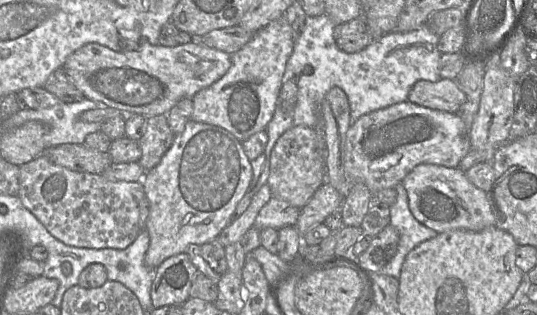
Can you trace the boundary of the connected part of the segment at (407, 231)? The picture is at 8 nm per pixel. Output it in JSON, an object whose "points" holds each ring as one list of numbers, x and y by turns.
{"points":[[402,183,395,185,397,198,390,206,390,223,399,232,398,248,393,258,379,271,399,279,407,254,421,242,434,238,438,233,420,223,411,213,408,194]]}

